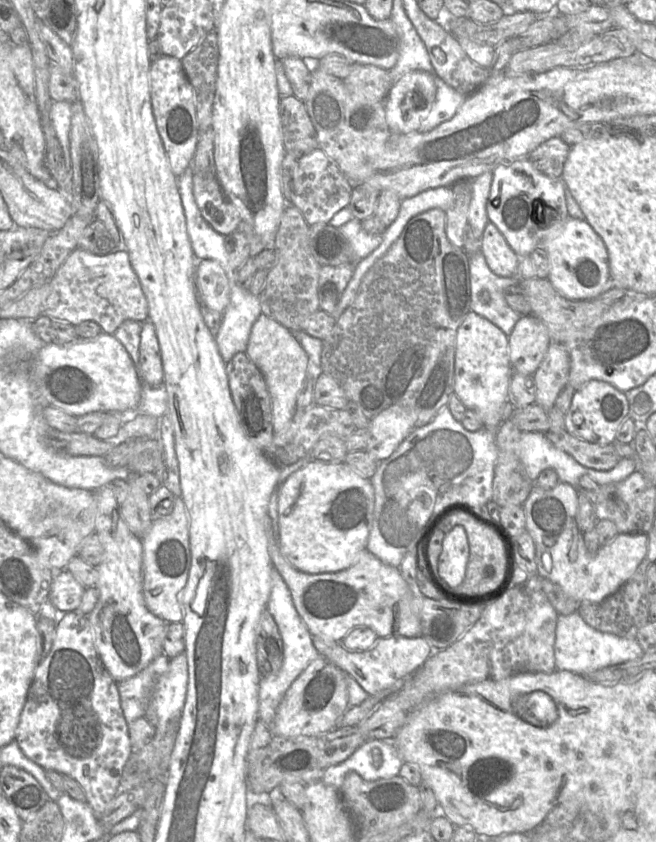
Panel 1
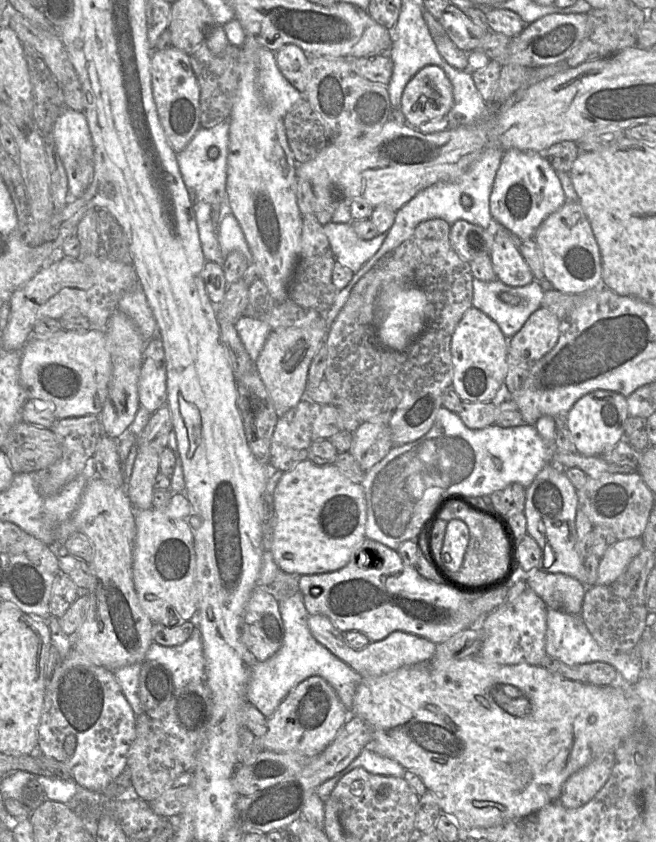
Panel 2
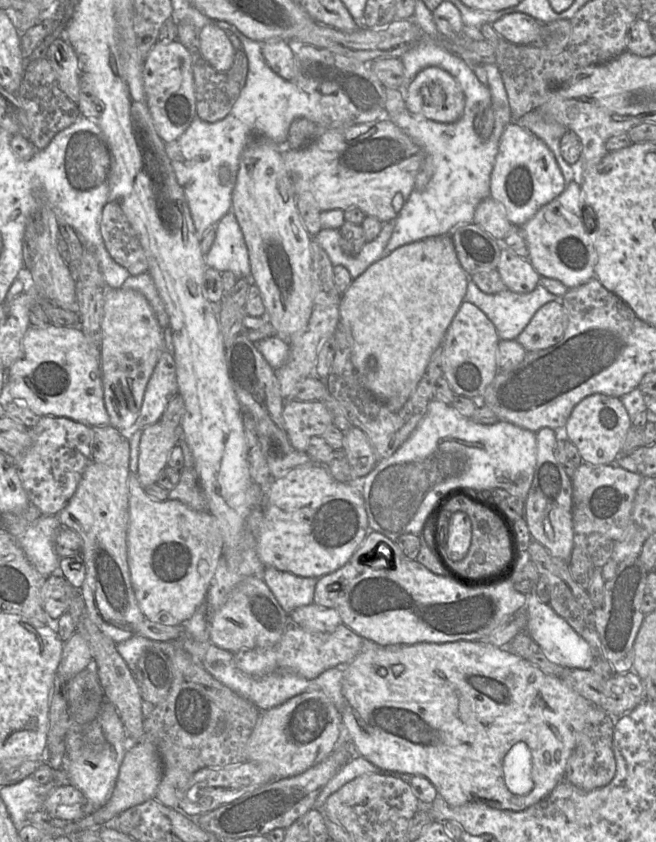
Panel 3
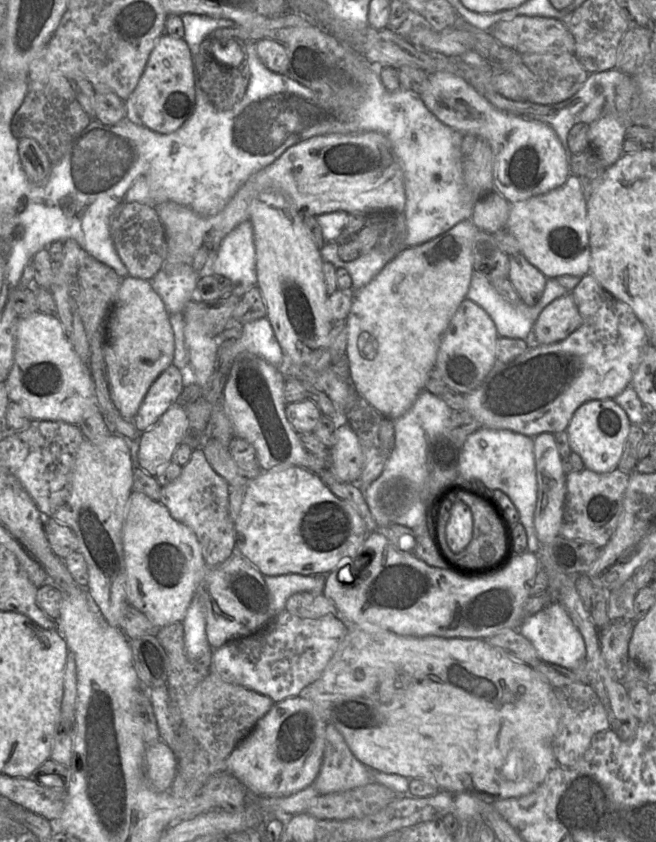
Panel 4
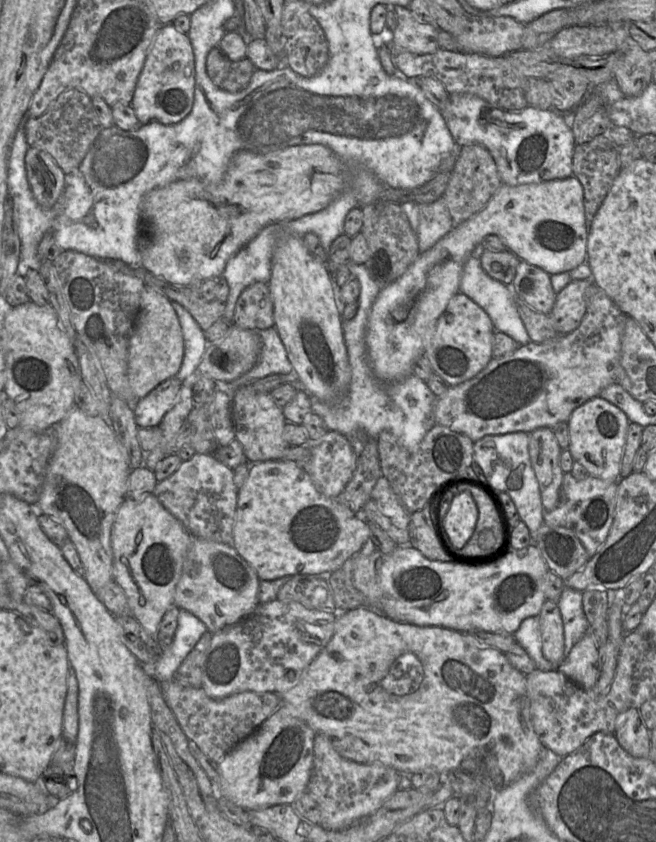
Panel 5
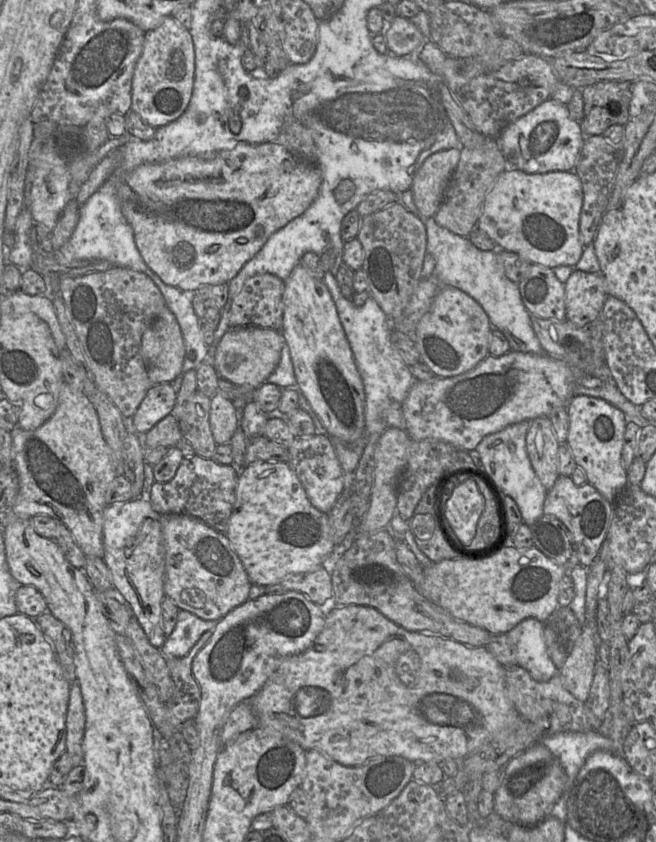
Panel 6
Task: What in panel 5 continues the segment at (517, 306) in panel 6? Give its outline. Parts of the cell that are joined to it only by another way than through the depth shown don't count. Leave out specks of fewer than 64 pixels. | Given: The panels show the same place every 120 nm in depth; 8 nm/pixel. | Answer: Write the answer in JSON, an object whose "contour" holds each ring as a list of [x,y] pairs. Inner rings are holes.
{"contour":[[[478,251],[474,252],[466,260],[459,283],[459,291],[472,299],[492,321],[495,331],[507,334],[518,345],[525,345],[530,342],[529,335],[519,316],[515,305],[515,294],[511,286],[491,278],[482,268]]]}

